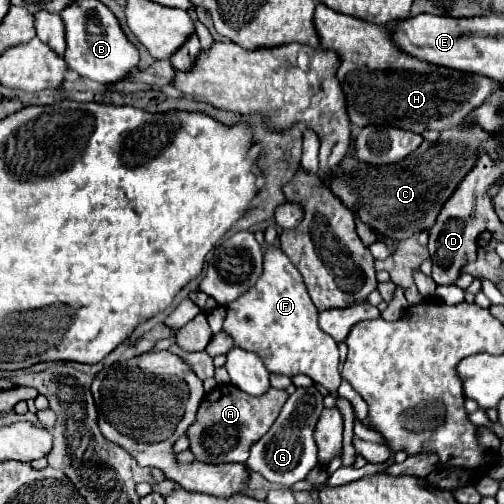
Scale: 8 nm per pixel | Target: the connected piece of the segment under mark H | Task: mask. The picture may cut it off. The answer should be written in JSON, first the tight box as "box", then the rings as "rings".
{"box":[315,3,491,133],"rings":[[[317,3],[315,9],[315,31],[321,39],[321,49],[337,53],[339,69],[337,79],[347,99],[347,113],[353,127],[363,129],[367,125],[393,125],[401,129],[409,129],[413,133],[423,133],[425,129],[445,131],[451,129],[471,113],[471,109],[479,107],[491,95],[491,79],[475,75],[475,73],[461,73],[437,65],[429,65],[417,61],[405,53],[401,53],[389,39],[387,29],[361,21],[357,17],[347,17],[343,13],[331,11],[325,3]]]}

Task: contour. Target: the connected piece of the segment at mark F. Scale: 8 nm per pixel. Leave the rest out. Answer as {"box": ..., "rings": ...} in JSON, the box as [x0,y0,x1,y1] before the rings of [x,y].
{"box":[223,247,341,393],"rings":[[[271,247],[265,253],[261,279],[245,295],[227,305],[223,331],[235,339],[237,347],[257,353],[269,373],[281,373],[287,377],[303,373],[331,393],[341,385],[341,375],[337,371],[337,343],[319,329],[317,307],[307,293],[301,273],[277,247]]]}

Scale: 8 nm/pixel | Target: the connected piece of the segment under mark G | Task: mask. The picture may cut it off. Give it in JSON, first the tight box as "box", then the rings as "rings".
{"box":[247,387,323,487],"rings":[[[297,387],[293,395],[285,401],[279,417],[271,425],[271,429],[253,443],[247,459],[247,467],[259,475],[263,475],[271,483],[279,483],[283,487],[291,487],[297,481],[303,481],[307,473],[319,463],[317,459],[317,443],[313,443],[313,431],[317,419],[323,411],[323,395],[315,387]]]}

